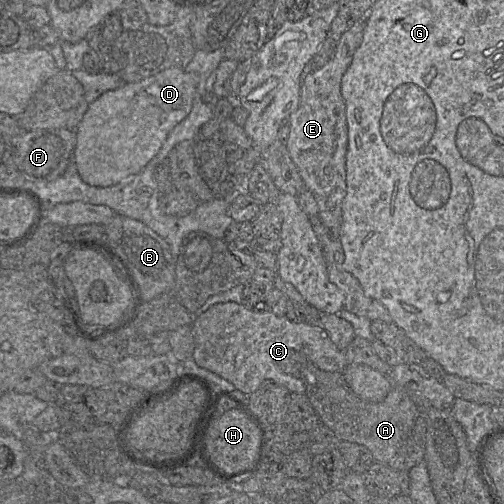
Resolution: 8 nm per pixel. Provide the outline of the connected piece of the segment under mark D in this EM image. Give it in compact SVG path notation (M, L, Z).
M172 67L139 82L104 92L89 107L76 128L73 162L82 180L107 187L134 177L160 151L171 130L191 111L197 77Z

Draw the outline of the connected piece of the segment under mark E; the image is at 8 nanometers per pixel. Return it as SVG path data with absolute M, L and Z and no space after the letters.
M364 19L353 21L339 38L335 53L328 63L306 76L301 87L300 106L290 115L290 134L286 142L305 188L317 201L319 219L337 237L340 237L342 202L346 195L347 124L341 80L363 40L364 28Z

